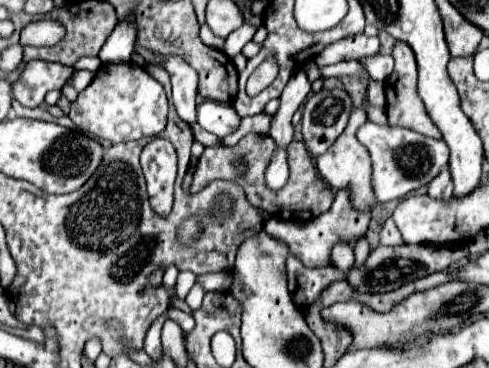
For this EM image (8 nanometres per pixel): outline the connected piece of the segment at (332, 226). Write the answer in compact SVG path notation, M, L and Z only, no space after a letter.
M339 190L335 194L331 208L327 212L315 216L313 220L309 220L305 224L295 224L295 222L283 222L279 218L269 218L263 224L263 232L273 236L275 240L281 240L289 248L289 254L295 256L297 260L301 260L303 266L323 268L323 266L331 266L331 246L335 246L335 242L355 244L359 238L365 236L369 220L371 220L371 214L369 212L357 212L355 208L351 208L349 194L345 194L345 190Z

